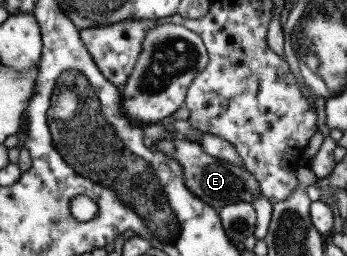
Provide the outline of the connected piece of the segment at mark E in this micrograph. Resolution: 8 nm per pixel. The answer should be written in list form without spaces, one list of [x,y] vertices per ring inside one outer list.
[[[183,137],[162,139],[156,142],[156,148],[180,163],[187,188],[216,210],[238,201],[246,201],[252,205],[253,198],[261,196],[258,183],[247,170],[205,153],[197,142],[191,142]]]

